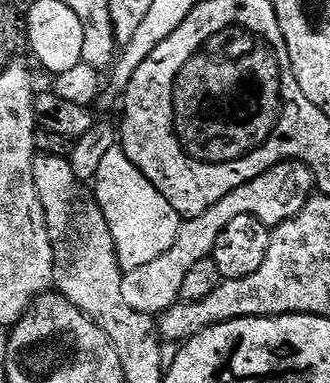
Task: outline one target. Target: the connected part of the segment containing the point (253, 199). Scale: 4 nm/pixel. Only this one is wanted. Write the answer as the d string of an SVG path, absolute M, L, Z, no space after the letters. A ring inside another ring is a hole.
M288 164L267 170L262 176L242 184L242 188L234 188L234 192L222 196L222 200L218 200L218 204L202 212L202 216L187 219L181 225L172 247L162 252L158 260L150 260L150 264L142 264L142 268L129 270L121 277L120 288L126 308L153 316L159 316L169 310L179 299L182 283L186 281L190 268L194 268L194 264L211 255L214 244L218 240L218 232L222 232L222 228L226 228L226 224L234 220L234 216L239 214L254 216L263 226L269 228L295 216L300 210L301 203L310 194L303 176L296 174L295 169L297 170L295 165Z

